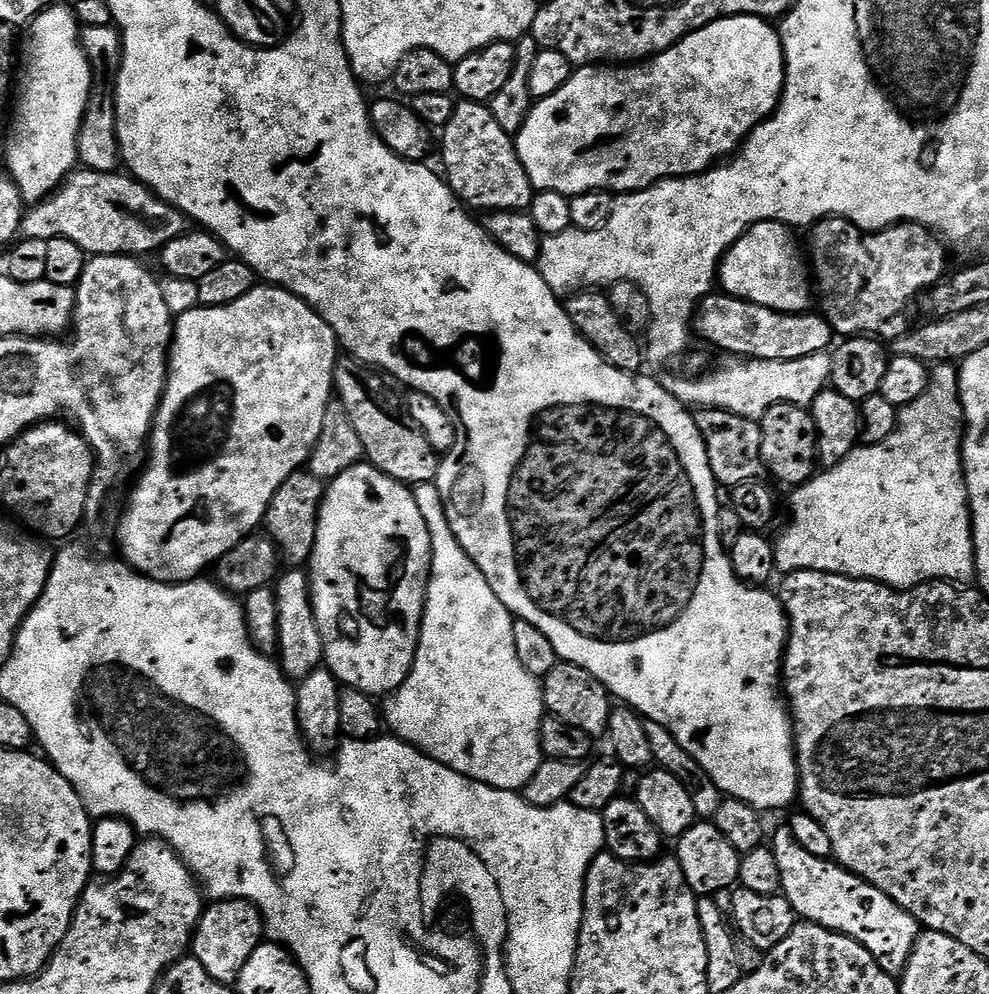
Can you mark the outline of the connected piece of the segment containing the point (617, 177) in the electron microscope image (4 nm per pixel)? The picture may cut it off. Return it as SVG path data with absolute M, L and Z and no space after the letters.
M723 16L721 20L710 22L697 32L683 36L673 48L657 52L647 62L636 62L631 66L577 67L572 77L566 82L566 86L558 90L558 94L550 94L550 98L533 103L522 130L514 138L516 153L536 192L557 192L569 198L583 192L611 192L613 194L641 192L643 188L649 188L651 184L658 184L661 180L698 176L701 172L708 171L717 162L731 157L748 139L752 131L775 112L784 93L785 82L786 58L777 25L763 16Z

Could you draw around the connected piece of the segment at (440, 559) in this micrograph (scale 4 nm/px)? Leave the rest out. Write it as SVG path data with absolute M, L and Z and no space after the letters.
M435 483L417 484L412 488L412 493L414 494L414 502L418 502L418 510L422 510L422 518L426 518L426 526L430 530L432 575L428 578L428 600L424 603L424 621L420 627L420 641L414 658L414 666L410 670L406 682L402 682L400 689L383 701L383 723L386 725L387 731L396 739L404 741L405 744L412 744L425 756L442 762L442 766L450 766L450 770L454 770L474 782L482 782L491 788L519 793L526 786L526 782L530 782L530 778L534 778L534 770L538 770L542 759L540 721L544 719L546 709L541 681L529 674L522 667L522 662L518 662L518 650L514 650L514 630L512 629L514 617L508 611L508 607L498 598L498 594L494 594L494 590L490 590L490 582L486 582L482 570L478 570L478 566L474 566L474 562L468 557L466 550L462 550L458 538L454 538L454 530L450 530L450 522L446 518L444 503Z

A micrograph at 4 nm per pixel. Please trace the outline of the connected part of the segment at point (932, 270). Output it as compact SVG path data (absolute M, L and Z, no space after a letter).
M830 216L827 220L819 220L812 225L808 236L808 248L806 244L806 256L810 261L810 276L814 281L814 292L818 297L818 304L820 300L819 311L822 313L828 325L831 326L833 333L840 338L851 338L854 336L871 336L879 338L884 342L891 342L902 338L902 334L906 334L910 330L910 323L908 324L908 311L912 308L912 303L916 299L923 297L925 293L936 287L941 280L945 279L948 268L948 252L945 241L941 239L937 233L930 228L923 228L921 224L894 224L890 228L884 228L881 232L864 232L861 228L855 228L849 220L841 220L839 216Z

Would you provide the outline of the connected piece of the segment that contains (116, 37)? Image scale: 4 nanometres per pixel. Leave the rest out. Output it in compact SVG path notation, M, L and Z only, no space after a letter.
M94 26L82 32L84 53L92 67L92 89L78 134L78 160L89 172L114 172L121 167L120 144L116 140L116 80L120 76L124 41L115 26Z

